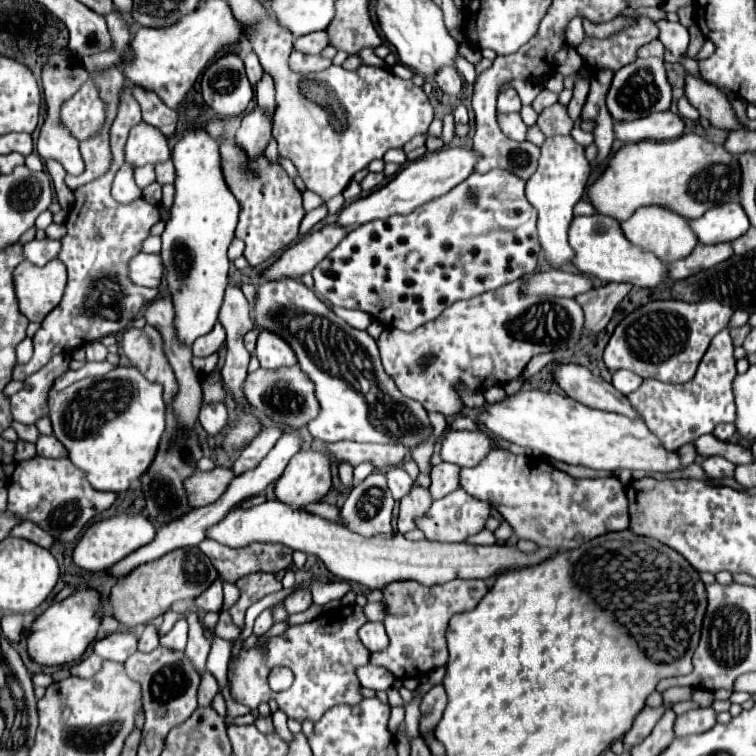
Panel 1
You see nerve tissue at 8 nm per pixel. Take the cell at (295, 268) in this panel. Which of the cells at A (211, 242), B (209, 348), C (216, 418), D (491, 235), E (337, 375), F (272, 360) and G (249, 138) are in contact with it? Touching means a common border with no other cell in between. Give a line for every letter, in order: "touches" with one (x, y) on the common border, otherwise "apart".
A: apart
B: apart
C: apart
D: touches (330, 251)
E: touches (281, 276)
F: apart
G: apart

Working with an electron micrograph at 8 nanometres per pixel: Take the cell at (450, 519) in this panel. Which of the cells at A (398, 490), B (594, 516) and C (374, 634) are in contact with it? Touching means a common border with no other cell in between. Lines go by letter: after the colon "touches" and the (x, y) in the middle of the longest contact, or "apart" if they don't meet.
A: apart
B: touches (476, 497)
C: apart

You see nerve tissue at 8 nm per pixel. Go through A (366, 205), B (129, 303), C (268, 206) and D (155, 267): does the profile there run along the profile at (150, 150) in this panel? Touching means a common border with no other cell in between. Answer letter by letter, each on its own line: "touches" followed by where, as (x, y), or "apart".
A: apart
B: touches (127, 140)
C: apart
D: apart

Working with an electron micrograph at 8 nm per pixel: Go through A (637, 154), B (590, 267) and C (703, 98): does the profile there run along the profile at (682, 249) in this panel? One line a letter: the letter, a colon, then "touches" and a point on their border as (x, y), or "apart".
A: touches (659, 204)
B: touches (641, 246)
C: apart

